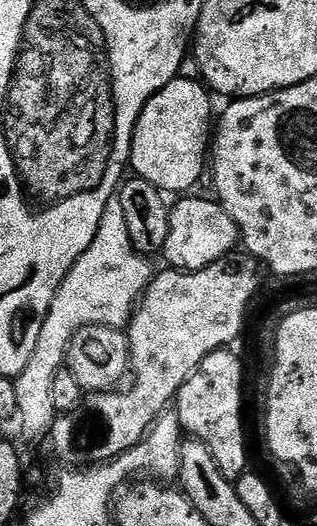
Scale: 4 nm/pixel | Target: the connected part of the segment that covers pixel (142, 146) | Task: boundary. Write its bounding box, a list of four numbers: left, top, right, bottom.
[130,79,214,194]

